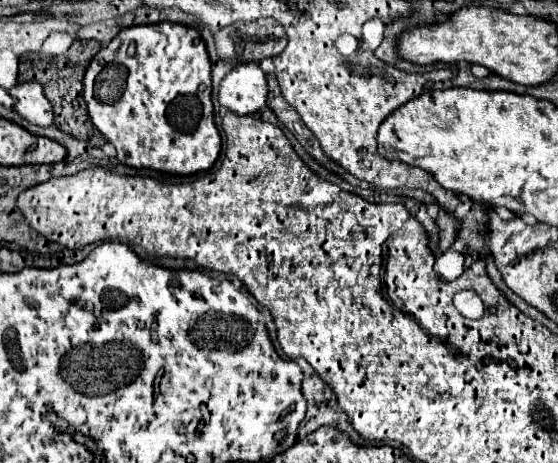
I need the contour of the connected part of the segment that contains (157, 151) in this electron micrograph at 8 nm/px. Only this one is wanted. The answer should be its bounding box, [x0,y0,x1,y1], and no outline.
[82,23,222,175]

